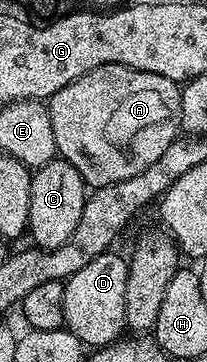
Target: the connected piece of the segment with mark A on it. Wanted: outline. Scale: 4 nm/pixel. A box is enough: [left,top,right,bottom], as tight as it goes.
[47,64,182,189]

